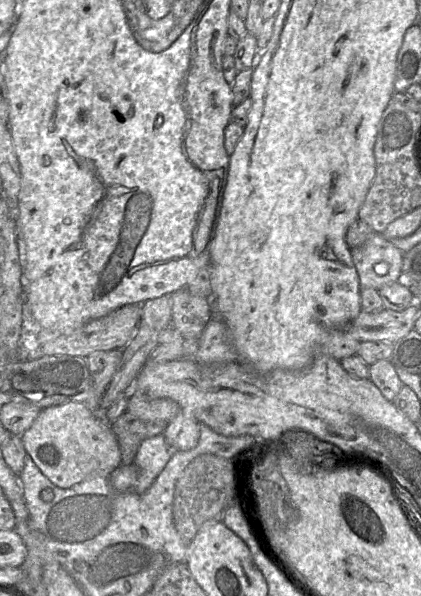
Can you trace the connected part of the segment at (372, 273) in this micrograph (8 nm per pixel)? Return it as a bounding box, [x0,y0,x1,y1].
[350,232,404,290]

